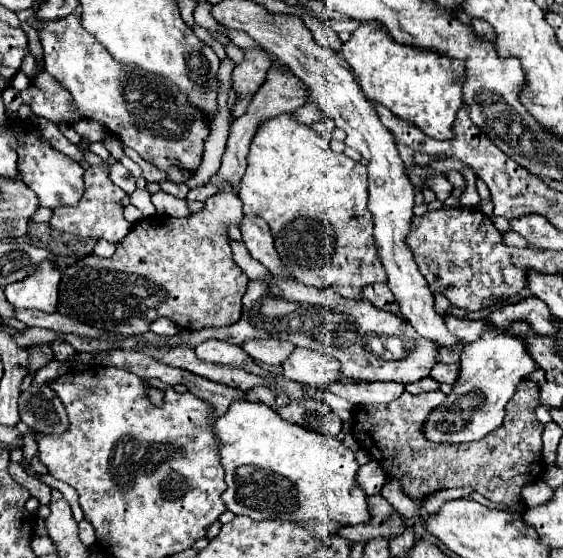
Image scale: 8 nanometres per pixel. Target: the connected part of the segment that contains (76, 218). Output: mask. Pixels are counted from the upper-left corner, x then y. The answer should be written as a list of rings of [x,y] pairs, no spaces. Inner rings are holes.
[[[88,164],[84,172],[84,184],[86,184],[86,190],[80,202],[76,206],[58,206],[52,212],[50,226],[58,232],[66,232],[66,234],[82,236],[82,238],[104,238],[108,242],[120,242],[130,232],[132,224],[124,220],[124,214],[122,214],[124,206],[120,204],[120,200],[126,196],[126,192],[112,182],[110,166]]]

